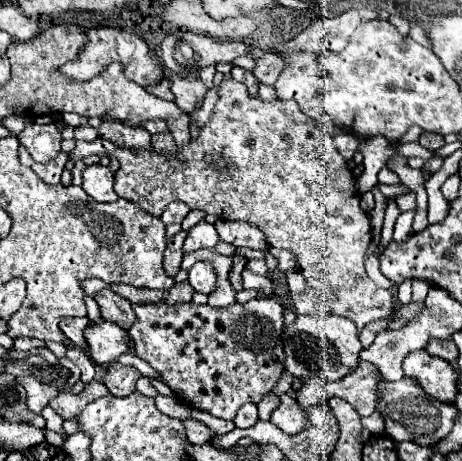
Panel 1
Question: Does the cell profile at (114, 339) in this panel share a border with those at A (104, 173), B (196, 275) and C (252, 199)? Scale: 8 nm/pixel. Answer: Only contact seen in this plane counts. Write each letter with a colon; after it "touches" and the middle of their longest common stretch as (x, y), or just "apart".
A: apart
B: apart
C: apart

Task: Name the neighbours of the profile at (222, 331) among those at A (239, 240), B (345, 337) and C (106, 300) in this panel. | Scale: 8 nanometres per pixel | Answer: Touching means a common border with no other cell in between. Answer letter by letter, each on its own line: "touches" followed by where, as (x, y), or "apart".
A: apart
B: touches (282, 347)
C: touches (135, 316)

